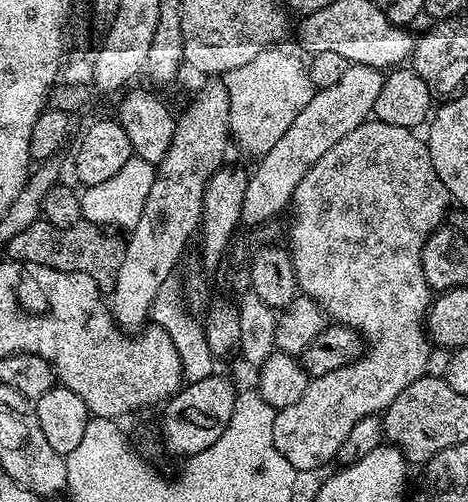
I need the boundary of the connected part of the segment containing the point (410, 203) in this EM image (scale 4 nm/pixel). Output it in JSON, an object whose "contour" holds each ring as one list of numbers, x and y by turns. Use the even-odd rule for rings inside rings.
{"contour":[[375,118,366,119,350,134,346,134,344,138,339,139,334,146,330,147,330,150,326,151,326,154,323,154,322,158,314,162,293,191,290,203,292,229,288,232,289,242,287,241,287,243,290,245,292,253,292,266,296,275,297,289,303,295,309,296,335,323,343,324,344,327,353,328,356,332,359,332,366,345,366,351,361,355,360,359,334,370,330,374,315,377,309,383,306,394,302,394,299,402,294,406,286,406,277,411,274,418,274,446,278,446,278,454,282,454,282,458,286,458,286,462,290,462,290,466,294,466,297,473,312,472,315,468,322,467,323,464,333,463,342,442,346,442,346,438,350,438,350,430,354,430,354,426,358,421,367,416,380,416,383,414,394,402,394,398,397,398,398,394,405,390,406,386,413,385,429,371,428,348,430,349,430,337,426,331,426,321,428,319,428,309,434,299,434,292,433,289,428,287,426,274,422,270,420,259,430,234,441,227,449,215,450,207,448,208,448,204,450,205,450,197,442,178,438,178,438,170,434,170,434,162,430,162,430,150,427,143,421,137,419,140,416,135,417,133,411,128,390,126,386,122]]}

